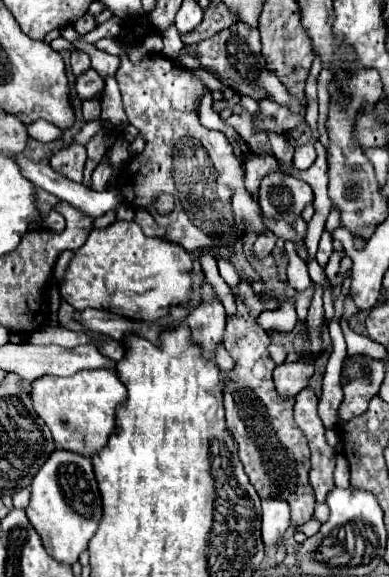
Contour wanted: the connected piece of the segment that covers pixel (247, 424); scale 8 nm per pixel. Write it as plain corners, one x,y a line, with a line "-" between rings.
240,278
232,294
236,312
226,318
224,348
234,358
236,366
228,372
228,382
224,386
226,426
238,442
238,456
258,496
280,496
288,500
292,522
304,524
314,516
314,492
308,482
310,448
304,432
294,422
294,396
282,398
274,388
272,372
276,364
268,354
270,334
256,322
264,310
278,310
280,302
256,294
246,278

